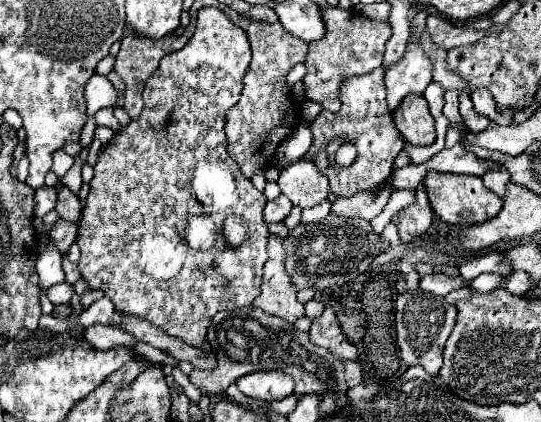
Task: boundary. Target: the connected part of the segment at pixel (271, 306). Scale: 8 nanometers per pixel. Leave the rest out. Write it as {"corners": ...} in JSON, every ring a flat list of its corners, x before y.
{"corners":[[276,235,268,237,268,261,264,265,262,293,252,301,252,305,254,309,262,309,268,315,294,323,304,315,304,305,296,299,298,289,294,289,290,275,286,275,286,251,282,241,284,239]]}

